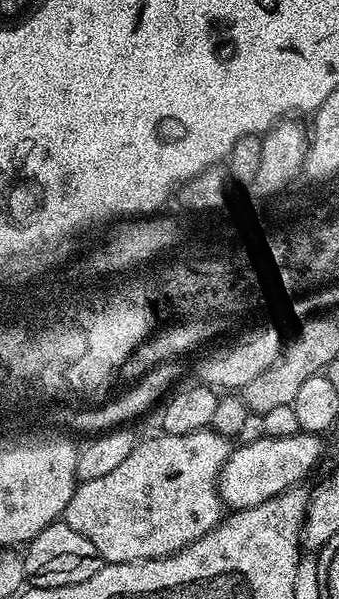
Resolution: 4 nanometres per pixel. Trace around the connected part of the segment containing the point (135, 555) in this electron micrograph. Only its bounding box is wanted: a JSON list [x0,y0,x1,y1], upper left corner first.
[62,427,232,564]

